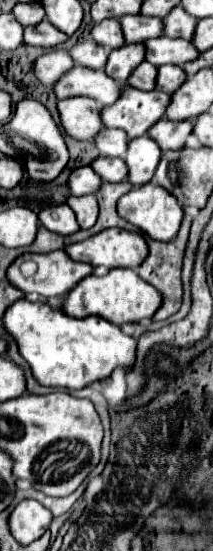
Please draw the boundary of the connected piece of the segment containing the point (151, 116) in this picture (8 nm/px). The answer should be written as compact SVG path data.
M124 85L122 97L118 97L114 105L102 109L102 125L122 129L130 139L140 137L164 115L168 101L168 93L138 91L130 85Z

